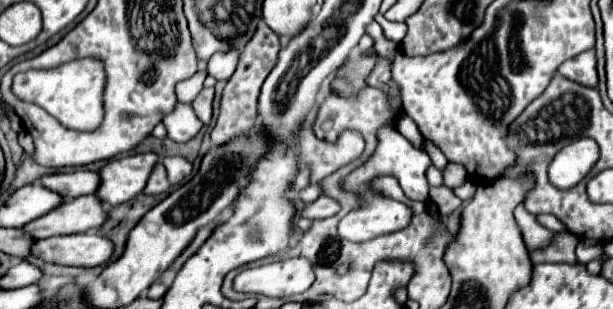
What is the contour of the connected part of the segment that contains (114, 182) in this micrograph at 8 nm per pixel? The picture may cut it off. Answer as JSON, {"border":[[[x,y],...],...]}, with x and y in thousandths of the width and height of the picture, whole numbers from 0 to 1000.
{"border":[[[223,495],[178,521],[162,553],[162,605],[155,638],[175,663],[194,663],[233,618],[246,540],[256,528],[253,495]]]}

